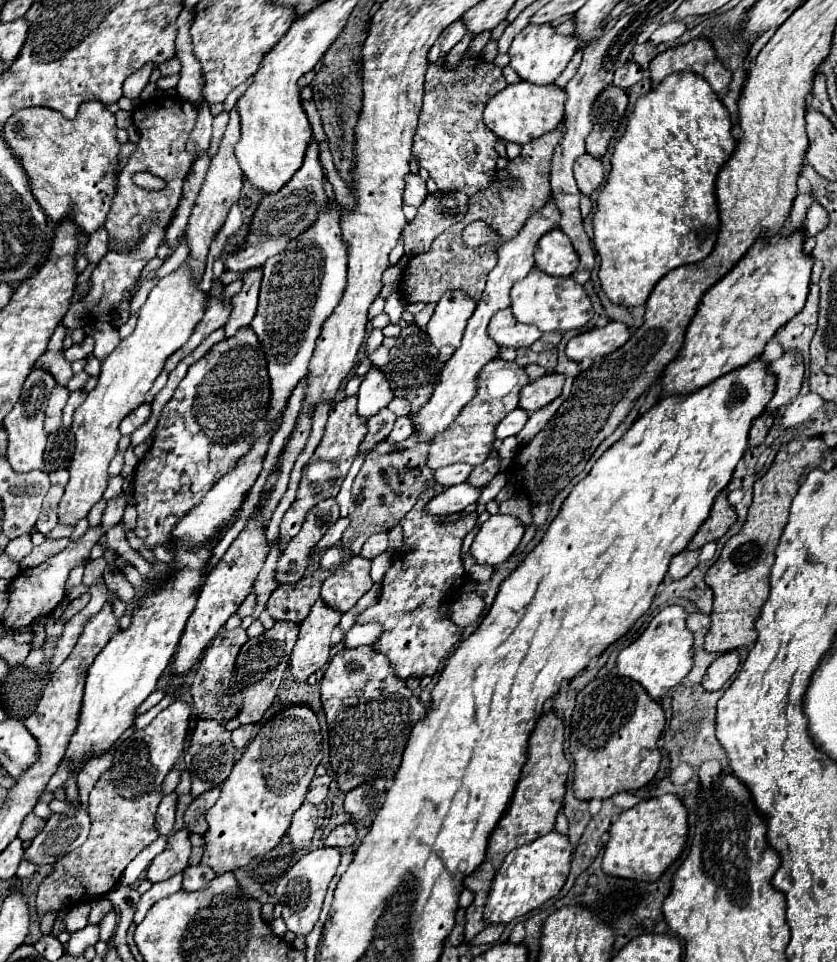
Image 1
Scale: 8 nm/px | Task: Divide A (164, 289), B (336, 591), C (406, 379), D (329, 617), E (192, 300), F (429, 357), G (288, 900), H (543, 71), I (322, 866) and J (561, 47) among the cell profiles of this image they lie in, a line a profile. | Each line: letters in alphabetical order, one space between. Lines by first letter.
A E
B
C F
D
G I
H J

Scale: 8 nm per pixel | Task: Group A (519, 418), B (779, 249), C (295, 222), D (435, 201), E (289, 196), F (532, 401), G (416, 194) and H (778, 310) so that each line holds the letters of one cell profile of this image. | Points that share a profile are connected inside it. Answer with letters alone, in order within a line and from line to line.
A
B H
C E
D
F
G

